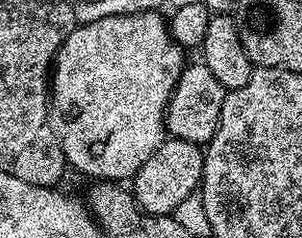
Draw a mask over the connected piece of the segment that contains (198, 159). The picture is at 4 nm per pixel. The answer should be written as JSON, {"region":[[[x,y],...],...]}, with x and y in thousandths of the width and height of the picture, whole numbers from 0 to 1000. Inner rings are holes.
{"region":[[[566,571],[457,706],[447,748],[434,752],[430,794],[454,870],[480,899],[579,903],[589,857],[652,811],[675,735],[675,630],[652,601]]]}

